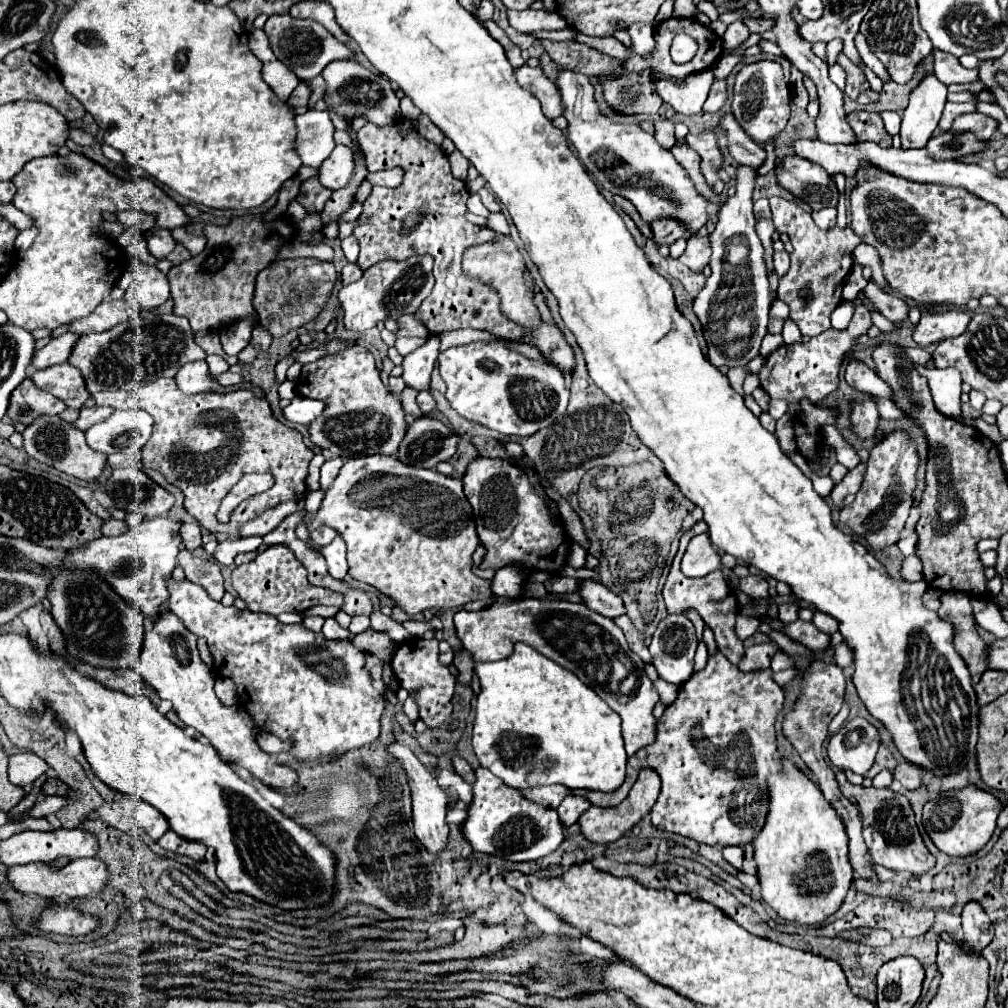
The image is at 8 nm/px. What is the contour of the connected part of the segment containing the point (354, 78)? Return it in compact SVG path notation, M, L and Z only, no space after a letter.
M334 60L324 68L322 76L326 80L326 90L324 90L326 112L336 112L340 118L364 116L368 122L372 122L376 126L388 126L400 118L400 100L394 94L390 82L386 78L372 76L358 62Z

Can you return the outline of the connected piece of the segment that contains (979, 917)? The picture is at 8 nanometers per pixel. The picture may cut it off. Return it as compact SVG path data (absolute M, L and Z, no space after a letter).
M970 900L964 904L962 930L964 930L964 942L972 950L982 952L990 944L990 940L994 936L994 926L992 926L988 914L984 912L984 908L980 906L980 902Z

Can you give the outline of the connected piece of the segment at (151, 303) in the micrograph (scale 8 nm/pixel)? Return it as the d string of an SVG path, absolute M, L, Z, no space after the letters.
M140 264L134 270L134 282L126 290L126 302L134 310L152 310L170 298L166 274L156 266Z

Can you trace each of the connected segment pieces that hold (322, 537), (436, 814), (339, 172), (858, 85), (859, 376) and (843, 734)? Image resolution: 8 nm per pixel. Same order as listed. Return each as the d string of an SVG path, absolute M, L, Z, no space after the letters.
M320 526L320 528L316 528L316 534L310 534L310 538L316 546L324 546L324 544L332 542L332 536L336 536L336 530L332 530L328 526Z
M394 744L390 748L390 754L394 754L402 766L404 766L404 772L408 774L408 784L412 788L412 808L414 808L414 832L418 836L418 840L432 852L440 852L444 850L446 846L446 832L448 832L448 826L446 826L446 794L444 790L438 786L436 778L426 770L426 766L412 754L412 750L408 746L402 746L402 744Z
M336 144L332 154L318 168L318 178L320 178L322 186L326 186L330 190L346 188L352 174L354 174L352 150L350 150L350 146L344 146L344 144Z
M844 54L838 56L838 64L846 70L846 88L844 88L844 92L846 92L850 98L856 100L856 96L858 96L860 92L864 92L864 90L870 88L864 72L862 72L860 68L856 68Z
M852 360L846 366L846 382L864 394L882 396L888 400L894 396L892 388L874 370L870 370L864 362L858 362L858 360Z
M866 718L848 720L828 742L828 758L840 770L850 768L856 774L866 774L878 752L878 730Z

